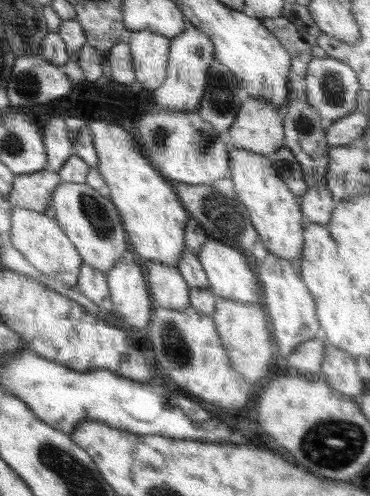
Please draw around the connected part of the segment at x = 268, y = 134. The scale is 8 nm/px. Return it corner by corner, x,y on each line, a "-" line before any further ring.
247,97
247,100
241,103
237,117
228,131
220,134
223,143
226,144
228,149
243,149
243,151
259,153
259,155
271,155
284,146
283,120
285,112
285,108
277,109
271,103
265,103
265,101
255,99
255,97

